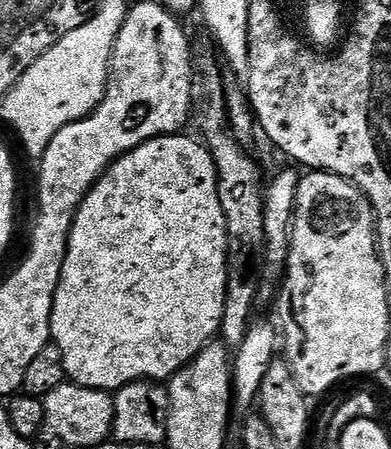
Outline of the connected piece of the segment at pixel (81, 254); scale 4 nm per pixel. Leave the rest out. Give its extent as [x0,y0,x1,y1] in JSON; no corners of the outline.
[49,133,229,393]

